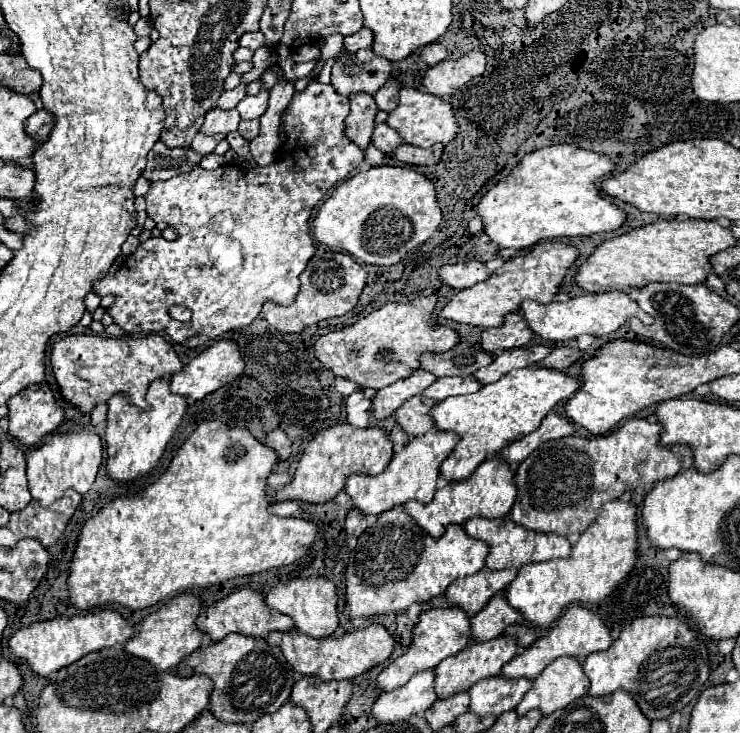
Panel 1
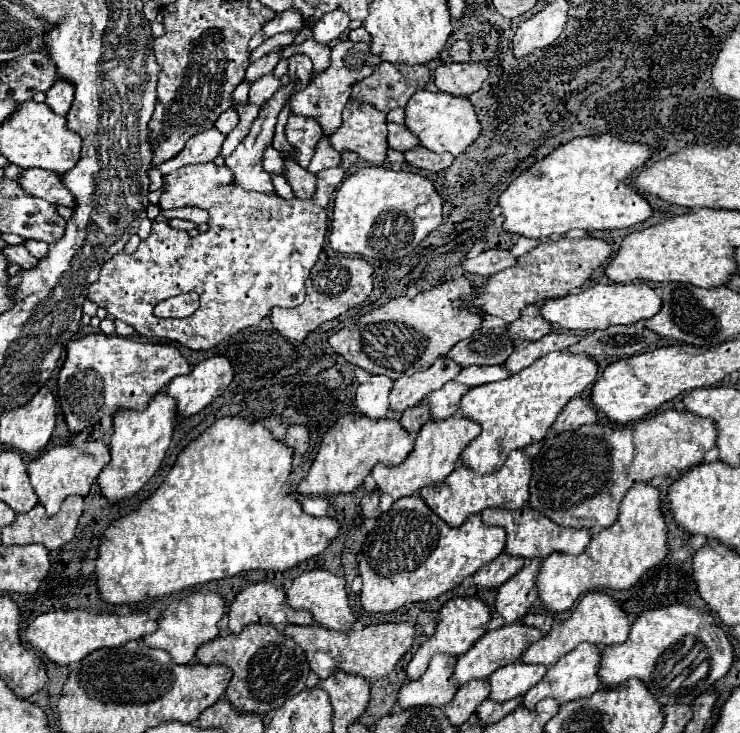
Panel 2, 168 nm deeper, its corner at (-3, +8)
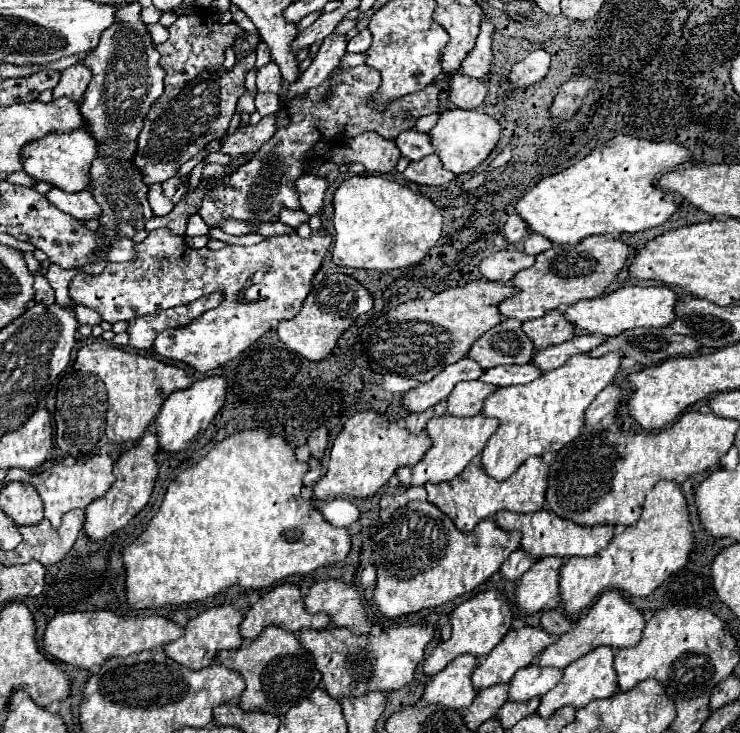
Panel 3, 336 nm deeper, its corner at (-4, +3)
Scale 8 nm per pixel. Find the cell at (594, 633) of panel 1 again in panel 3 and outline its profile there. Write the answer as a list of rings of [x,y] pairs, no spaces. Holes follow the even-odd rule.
[[[608,590],[588,608],[588,614],[584,618],[580,618],[572,626],[570,632],[560,636],[560,640],[556,644],[548,646],[538,656],[538,664],[540,666],[552,666],[552,668],[566,668],[576,658],[586,656],[588,652],[592,652],[598,646],[610,646],[614,650],[626,648],[626,646],[636,646],[642,638],[644,626],[646,626],[644,614],[634,604],[630,604],[618,590]]]

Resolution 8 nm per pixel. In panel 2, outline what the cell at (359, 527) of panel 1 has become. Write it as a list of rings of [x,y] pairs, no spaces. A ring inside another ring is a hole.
[[[367,493],[361,499],[361,511],[363,511],[363,517],[379,517],[381,515],[381,511],[379,511],[379,495]]]

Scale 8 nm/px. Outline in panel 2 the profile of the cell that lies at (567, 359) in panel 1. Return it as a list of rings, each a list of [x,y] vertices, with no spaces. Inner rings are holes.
[[[645,323],[633,325],[617,325],[607,327],[603,331],[595,331],[585,335],[579,343],[571,345],[569,353],[585,353],[591,359],[607,359],[607,357],[631,357],[641,351],[649,351],[659,347],[661,337],[645,327]]]

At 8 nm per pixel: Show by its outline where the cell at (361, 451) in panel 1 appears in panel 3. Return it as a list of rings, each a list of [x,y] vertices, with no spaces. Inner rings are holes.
[[[364,410],[348,418],[342,432],[334,440],[330,450],[330,464],[324,478],[314,484],[316,500],[330,500],[334,496],[346,498],[368,498],[374,496],[402,466],[414,466],[428,452],[432,440],[426,432],[410,434],[396,422],[382,418],[374,410]]]

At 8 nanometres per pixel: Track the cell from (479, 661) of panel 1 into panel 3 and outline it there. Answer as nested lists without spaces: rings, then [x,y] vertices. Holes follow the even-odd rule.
[[[524,626],[520,630],[512,630],[504,636],[504,640],[480,662],[480,666],[474,670],[472,674],[472,684],[482,690],[482,688],[490,688],[494,684],[502,684],[502,682],[510,682],[512,676],[516,674],[516,670],[530,666],[550,644],[556,642],[556,636],[548,634],[542,628],[534,628],[534,626]]]

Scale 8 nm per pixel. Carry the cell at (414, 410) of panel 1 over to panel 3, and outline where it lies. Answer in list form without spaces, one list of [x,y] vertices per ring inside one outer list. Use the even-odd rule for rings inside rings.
[[[460,382],[448,396],[448,414],[452,416],[476,416],[482,412],[484,400],[490,396],[490,392],[496,392],[498,388],[492,388],[484,382]]]

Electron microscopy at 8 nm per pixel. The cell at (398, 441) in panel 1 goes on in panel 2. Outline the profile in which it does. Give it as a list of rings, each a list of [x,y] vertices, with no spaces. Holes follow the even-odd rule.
[[[421,403],[421,405],[417,405],[417,407],[411,407],[411,409],[403,411],[399,423],[401,423],[403,429],[409,433],[409,437],[415,439],[415,435],[419,433],[419,429],[421,429],[427,421],[429,421],[429,411],[427,411],[427,407]]]

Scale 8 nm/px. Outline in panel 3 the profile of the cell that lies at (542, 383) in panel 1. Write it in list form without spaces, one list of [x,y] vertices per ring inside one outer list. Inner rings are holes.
[[[616,352],[604,354],[600,358],[576,354],[568,360],[568,364],[544,372],[530,384],[498,388],[484,402],[482,412],[490,418],[500,420],[496,434],[488,440],[482,454],[482,466],[486,474],[492,476],[494,480],[506,480],[530,456],[542,456],[544,452],[558,452],[560,448],[570,444],[584,428],[584,412],[588,404],[594,400],[594,396],[598,396],[608,384],[616,380],[622,358],[624,354],[616,356]]]

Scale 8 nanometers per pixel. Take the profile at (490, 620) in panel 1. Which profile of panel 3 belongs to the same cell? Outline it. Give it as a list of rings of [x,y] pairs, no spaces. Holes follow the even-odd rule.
[[[540,558],[524,576],[516,590],[516,604],[524,614],[544,610],[550,602],[558,600],[560,568],[564,558]]]

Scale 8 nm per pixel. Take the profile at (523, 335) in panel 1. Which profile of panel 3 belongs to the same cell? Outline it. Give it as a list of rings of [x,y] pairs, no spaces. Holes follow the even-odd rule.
[[[552,310],[542,318],[528,320],[522,324],[522,330],[526,332],[528,338],[532,338],[536,350],[562,344],[574,338],[574,326],[564,318],[562,310]]]

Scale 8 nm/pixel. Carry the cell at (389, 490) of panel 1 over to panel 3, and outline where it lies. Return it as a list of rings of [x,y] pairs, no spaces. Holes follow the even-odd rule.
[[[450,414],[434,416],[426,426],[426,432],[434,440],[434,444],[416,466],[412,466],[412,468],[404,466],[396,472],[396,476],[400,478],[400,484],[406,486],[406,488],[412,488],[412,486],[424,486],[426,482],[438,484],[438,482],[452,480],[454,476],[458,476],[470,464],[470,460],[474,456],[478,456],[478,452],[484,450],[488,438],[496,432],[498,424],[500,422],[496,418],[488,418],[484,414],[478,414],[478,416],[472,416],[472,418],[456,418],[456,416],[450,416]]]

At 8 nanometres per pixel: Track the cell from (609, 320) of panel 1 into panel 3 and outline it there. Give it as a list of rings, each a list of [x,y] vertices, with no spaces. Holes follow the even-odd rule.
[[[624,286],[600,298],[576,302],[564,314],[572,324],[576,324],[576,328],[582,328],[590,334],[618,336],[624,330],[632,330],[638,326],[662,328],[672,324],[672,320],[676,318],[676,312],[674,312],[676,298],[678,298],[676,292],[670,290],[668,286]]]

